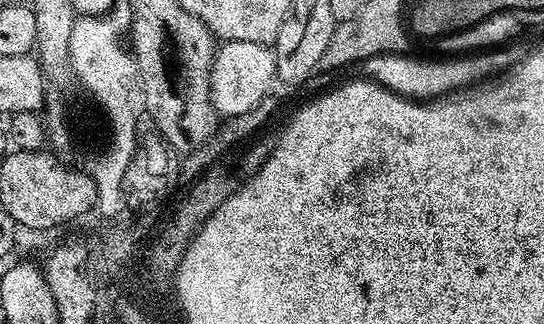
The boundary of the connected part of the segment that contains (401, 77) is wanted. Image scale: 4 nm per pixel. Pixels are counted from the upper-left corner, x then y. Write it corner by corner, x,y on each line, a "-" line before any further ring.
519,42
510,43
506,48
497,48
490,52
480,53
475,56
455,58
452,64
437,64
425,62
417,58
411,58
408,54
381,54
378,57
371,57
360,63
360,70
363,70
364,77
376,82
402,97
413,100
429,100
440,97
453,89
457,90
467,85
476,83
479,79
488,77
495,71
500,72
509,66
525,58
526,47
523,48

